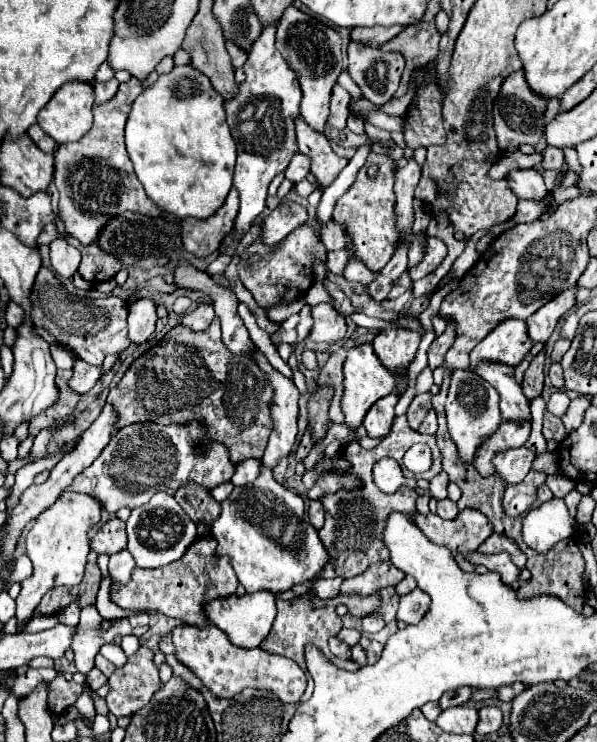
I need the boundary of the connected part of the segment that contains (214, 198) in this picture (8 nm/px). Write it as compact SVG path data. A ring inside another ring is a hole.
M191 64L175 66L171 72L161 74L157 82L145 88L133 102L125 126L125 146L129 158L133 160L137 178L143 184L147 196L163 212L175 216L177 220L209 218L221 208L231 190L237 148L225 122L223 102L225 100L217 96L215 88L209 84L209 78L203 72L197 72L197 68L193 68Z

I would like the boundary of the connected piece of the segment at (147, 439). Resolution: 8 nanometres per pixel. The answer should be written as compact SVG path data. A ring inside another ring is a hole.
M153 422L125 426L113 434L101 456L75 476L73 484L63 492L81 492L101 500L103 508L115 514L119 508L137 508L151 500L153 494L175 494L179 486L189 480L213 490L215 486L229 482L235 466L229 460L229 452L223 444L213 444L207 454L195 454L193 444L203 436L199 424L173 424L161 426Z

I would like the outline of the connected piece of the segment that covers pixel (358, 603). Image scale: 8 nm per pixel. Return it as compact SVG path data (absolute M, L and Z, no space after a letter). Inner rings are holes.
M377 592L377 594L367 596L367 598L361 598L361 596L337 596L337 598L333 598L331 602L333 602L335 606L337 606L337 604L345 604L345 606L349 608L349 614L363 618L363 616L371 614L371 612L379 606L379 600L381 600L381 596L379 596L379 592Z

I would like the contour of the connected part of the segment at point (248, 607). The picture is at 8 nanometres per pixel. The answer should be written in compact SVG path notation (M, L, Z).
M253 592L253 594L243 594L243 596L235 594L227 598L217 598L217 600L203 604L203 612L205 612L205 618L213 626L223 630L229 642L239 648L257 648L261 640L265 640L265 636L269 634L273 620L277 616L275 596L271 592Z

